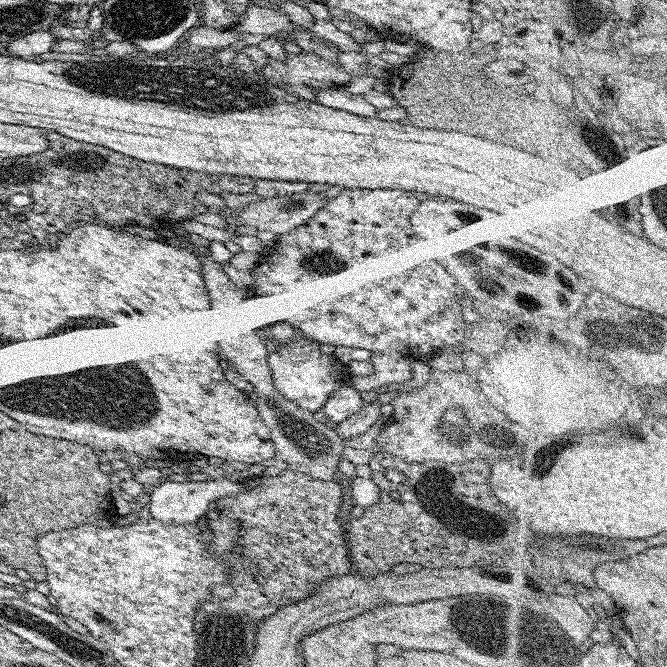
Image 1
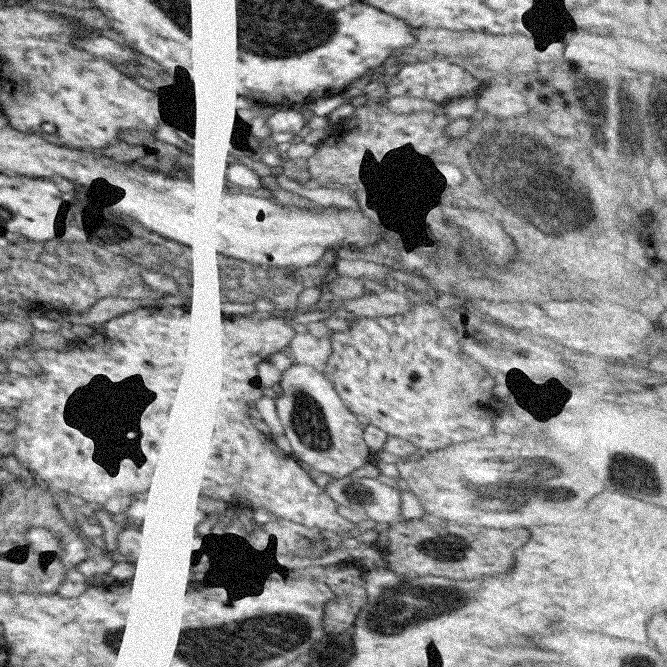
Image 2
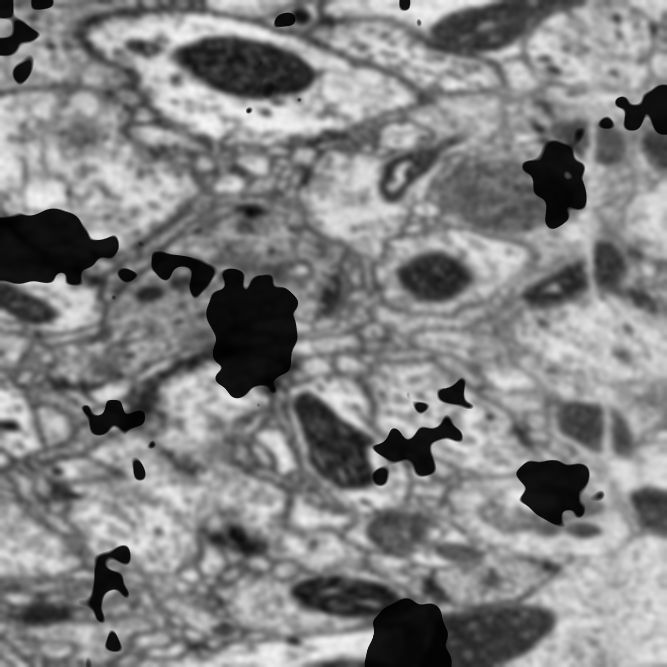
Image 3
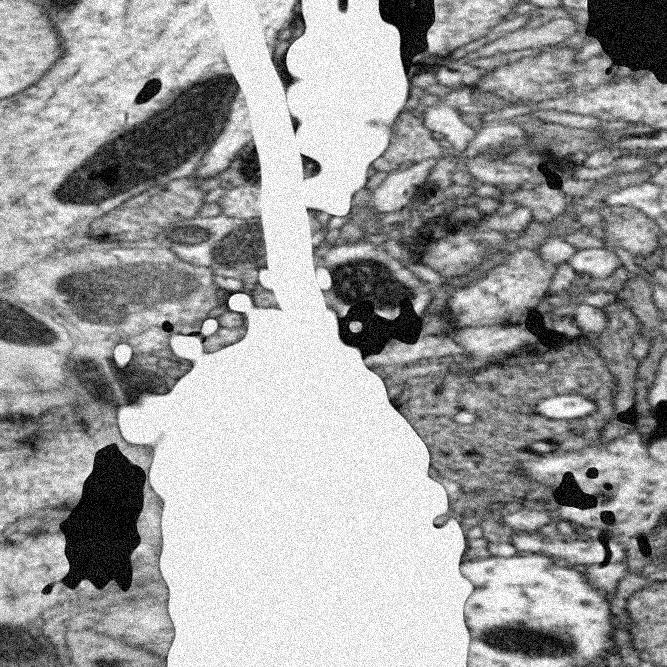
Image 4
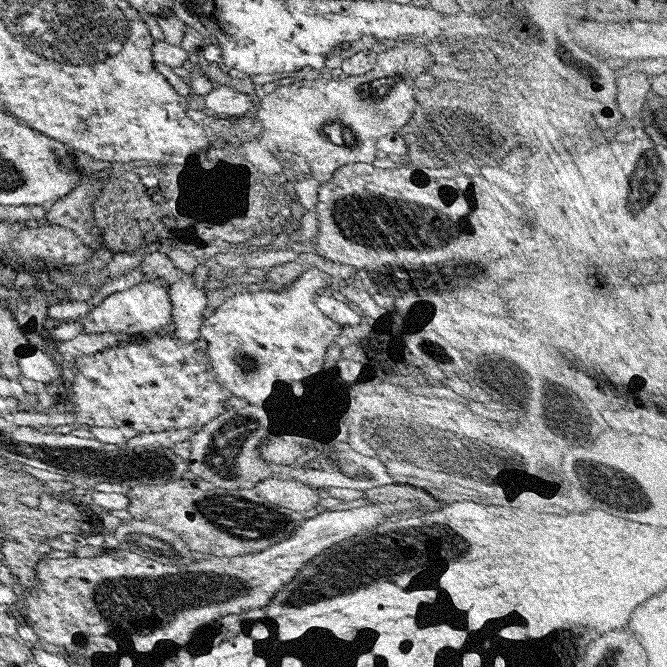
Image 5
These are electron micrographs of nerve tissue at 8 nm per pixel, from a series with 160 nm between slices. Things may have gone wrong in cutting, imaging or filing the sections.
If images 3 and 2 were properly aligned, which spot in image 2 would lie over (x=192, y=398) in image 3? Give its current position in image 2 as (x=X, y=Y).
(x=146, y=345)

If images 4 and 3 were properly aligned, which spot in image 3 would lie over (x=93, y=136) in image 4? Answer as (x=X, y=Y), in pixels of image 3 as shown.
(x=528, y=660)

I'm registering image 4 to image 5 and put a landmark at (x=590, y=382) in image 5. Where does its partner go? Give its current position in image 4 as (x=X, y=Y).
(x=83, y=417)

